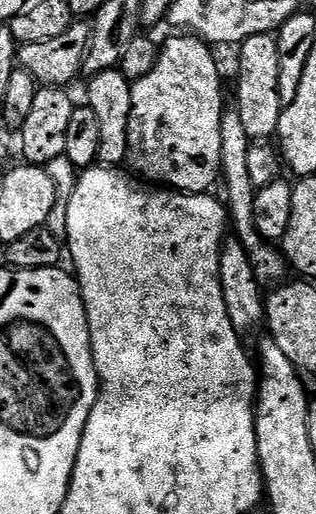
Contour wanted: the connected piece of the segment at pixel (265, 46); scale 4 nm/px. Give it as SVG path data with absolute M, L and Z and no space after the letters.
M276 34L247 37L239 45L241 68L237 71L237 100L239 118L247 129L250 140L269 141L276 136L282 113L279 101L279 45Z

